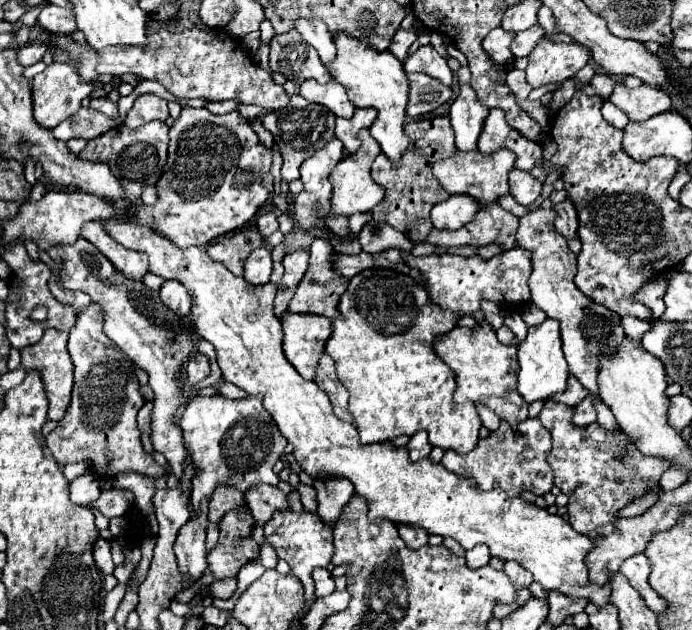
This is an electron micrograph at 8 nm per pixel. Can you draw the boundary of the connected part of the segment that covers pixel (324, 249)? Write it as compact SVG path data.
M315 239L311 245L311 257L309 259L319 259L319 267L309 267L303 281L297 287L297 293L289 305L291 313L313 313L313 315L323 315L329 317L333 321L333 317L339 317L339 297L345 293L349 279L345 279L343 275L335 273L335 269L331 269L331 257L335 257L335 249L333 245L329 245L329 241L325 239Z

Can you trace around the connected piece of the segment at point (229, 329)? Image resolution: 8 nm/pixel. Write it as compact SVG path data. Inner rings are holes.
M135 219L131 221L101 221L103 227L111 233L111 237L125 245L127 249L145 251L149 255L149 271L163 279L179 281L191 295L191 319L199 337L207 339L215 345L217 363L223 371L223 379L237 385L249 395L263 395L263 407L275 419L283 437L295 447L293 457L301 465L305 473L311 477L347 477L359 495L369 501L369 517L371 519L389 519L393 523L417 525L427 529L431 535L453 537L461 543L463 549L473 549L479 543L489 545L491 555L499 557L501 561L517 561L523 569L527 569L537 583L543 585L545 591L559 591L567 597L583 597L599 607L609 603L611 585L593 585L589 581L589 569L585 563L585 555L595 547L587 535L577 533L563 517L551 515L547 509L539 509L537 505L525 503L521 497L509 497L501 487L493 487L491 491L481 491L471 479L459 477L447 471L441 463L433 463L429 459L411 463L409 453L405 447L395 447L391 441L387 443L371 443L361 445L359 435L351 423L341 421L335 417L327 393L323 393L317 383L305 381L295 367L287 361L283 353L283 327L281 321L273 313L273 301L277 287L273 283L267 285L249 285L243 277L235 277L229 269L221 263L213 261L201 247L187 247L179 249L169 239L157 235L155 231L139 225Z

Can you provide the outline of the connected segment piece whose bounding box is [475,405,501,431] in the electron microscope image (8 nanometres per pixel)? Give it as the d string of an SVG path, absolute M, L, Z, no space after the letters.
M475 405L475 407L477 407L477 413L479 413L479 417L481 417L483 425L485 425L489 431L495 431L495 429L499 427L501 419L499 419L493 411L489 411L485 405Z

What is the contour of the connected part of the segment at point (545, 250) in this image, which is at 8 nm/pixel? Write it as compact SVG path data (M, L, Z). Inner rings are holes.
M553 209L529 211L525 217L519 219L517 245L531 251L533 273L529 277L529 289L533 305L545 311L547 317L557 319L561 323L563 353L569 363L569 373L575 375L583 383L583 387L589 389L591 395L597 397L599 355L613 353L621 343L621 339L625 337L625 331L621 327L621 317L617 313L611 313L603 305L597 305L589 297L583 297L583 293L573 283L573 277L577 273L577 257L567 247L567 239L555 233L553 219L555 219Z

